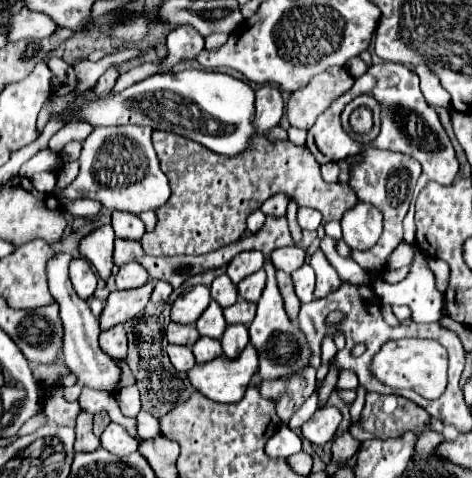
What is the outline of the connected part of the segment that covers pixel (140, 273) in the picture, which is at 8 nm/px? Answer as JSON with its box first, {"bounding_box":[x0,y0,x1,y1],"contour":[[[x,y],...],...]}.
{"bounding_box":[115,262,149,290],"contour":[[[129,262],[125,266],[119,268],[115,282],[117,282],[117,290],[129,290],[129,288],[139,288],[149,280],[147,270],[143,270],[143,266],[139,262]]]}

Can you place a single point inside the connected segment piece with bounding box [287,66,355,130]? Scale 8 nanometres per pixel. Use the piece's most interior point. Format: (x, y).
(305, 105)

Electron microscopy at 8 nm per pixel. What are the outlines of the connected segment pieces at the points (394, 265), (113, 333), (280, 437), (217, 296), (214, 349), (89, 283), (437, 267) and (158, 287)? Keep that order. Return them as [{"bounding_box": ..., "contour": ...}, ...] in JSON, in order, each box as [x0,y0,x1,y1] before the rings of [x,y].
[{"bounding_box":[386,242,413,270],"contour":[[[401,242],[395,252],[389,256],[386,264],[388,270],[395,270],[401,268],[401,266],[409,266],[413,260],[413,246],[407,244],[407,242]]]},{"bounding_box":[99,324,127,360],"contour":[[[121,324],[109,328],[109,330],[103,330],[99,334],[99,346],[113,358],[119,358],[123,360],[127,356],[127,336],[125,336],[125,330]]]},{"bounding_box":[265,426,301,458],"contour":[[[281,426],[267,442],[265,446],[267,454],[271,458],[289,458],[297,452],[301,452],[301,438],[287,426]]]},{"bounding_box":[211,274,239,308],"contour":[[[221,274],[221,276],[217,276],[217,278],[213,280],[213,284],[211,284],[211,298],[213,298],[221,308],[231,306],[231,304],[239,298],[237,286],[229,280],[227,274]]]},{"bounding_box":[193,336,223,364],"contour":[[[201,336],[195,344],[193,344],[193,356],[195,356],[195,360],[199,362],[199,364],[203,364],[203,362],[209,362],[209,360],[213,360],[213,358],[219,358],[223,352],[221,352],[221,342],[219,340],[215,340],[215,338],[205,338],[205,336]]]},{"bounding_box":[69,258,97,300],"contour":[[[75,258],[69,266],[69,276],[73,282],[73,288],[77,292],[79,298],[87,300],[89,296],[93,296],[95,286],[97,286],[97,276],[91,268],[91,264],[85,258]]]},{"bounding_box":[429,258,449,292],"contour":[[[435,258],[435,260],[429,260],[429,266],[431,266],[433,274],[435,274],[437,290],[445,292],[447,286],[449,286],[449,266],[447,266],[447,262],[441,262],[439,258]]]},{"bounding_box":[151,280,173,302],"contour":[[[159,280],[159,282],[155,284],[155,290],[153,290],[153,294],[151,294],[151,300],[153,300],[153,302],[165,302],[171,292],[173,292],[171,284]]]}]

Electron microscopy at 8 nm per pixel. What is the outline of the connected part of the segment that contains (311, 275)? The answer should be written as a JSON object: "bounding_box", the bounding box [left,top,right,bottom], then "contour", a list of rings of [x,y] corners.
{"bounding_box":[291,262,315,302],"contour":[[[305,262],[299,270],[295,270],[291,274],[293,278],[293,284],[295,284],[295,292],[299,296],[301,302],[311,302],[315,296],[313,296],[313,288],[315,288],[315,272],[313,268]]]}

